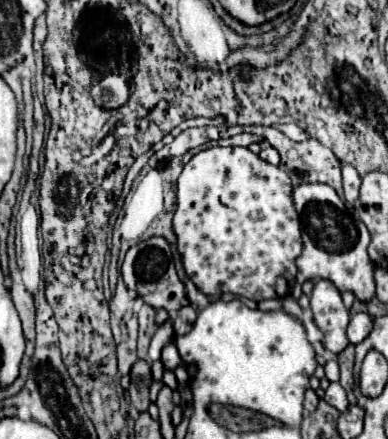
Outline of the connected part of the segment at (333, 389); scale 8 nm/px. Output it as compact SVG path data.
M330 383L330 387L326 389L326 395L324 395L324 401L330 403L332 407L336 407L342 413L344 413L344 409L348 409L346 391L340 387L340 383Z

